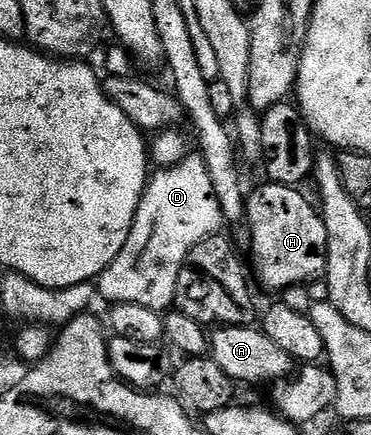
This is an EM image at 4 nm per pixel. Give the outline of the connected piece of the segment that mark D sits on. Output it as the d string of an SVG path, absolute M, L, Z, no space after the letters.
M189 153L177 165L165 167L156 170L154 174L148 178L147 188L143 190L143 196L139 202L139 208L135 214L133 221L133 229L129 229L129 237L125 241L125 245L121 249L121 253L117 253L117 257L113 257L113 261L99 274L97 280L97 295L100 300L108 299L108 304L128 303L129 305L145 305L145 309L153 309L160 313L166 312L168 308L174 304L175 294L177 293L177 277L181 277L181 269L185 265L185 261L189 257L189 253L193 249L193 245L201 245L201 241L205 241L205 237L210 235L218 235L224 230L225 220L221 213L221 201L217 199L217 193L213 189L213 181L209 181L209 169L205 169L205 161L202 155L198 153Z

